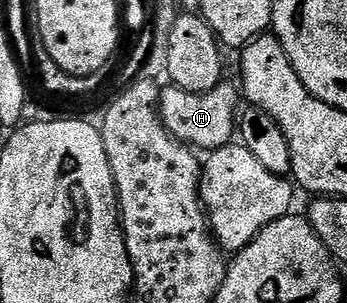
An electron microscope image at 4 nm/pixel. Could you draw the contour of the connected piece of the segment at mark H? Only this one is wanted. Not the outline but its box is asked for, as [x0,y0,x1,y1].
[161,79,242,151]

